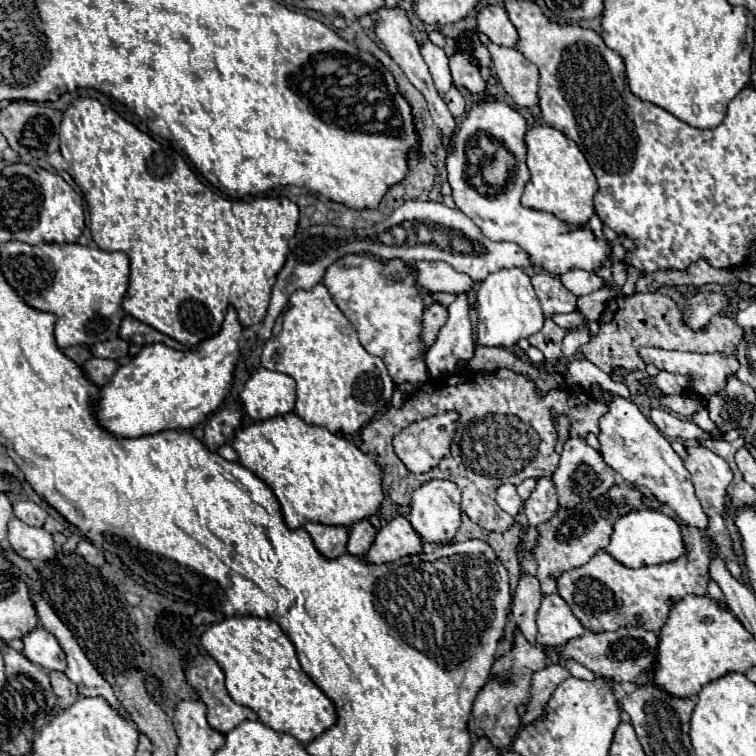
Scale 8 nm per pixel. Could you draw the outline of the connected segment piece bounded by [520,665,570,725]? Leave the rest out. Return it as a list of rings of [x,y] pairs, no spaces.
[[[550,665],[542,671],[536,671],[532,675],[532,685],[530,685],[530,701],[526,705],[526,711],[524,715],[520,717],[522,719],[522,725],[528,725],[532,721],[536,721],[542,713],[544,713],[544,707],[552,695],[552,691],[566,679],[570,677],[570,673],[566,671],[566,667],[562,665]]]

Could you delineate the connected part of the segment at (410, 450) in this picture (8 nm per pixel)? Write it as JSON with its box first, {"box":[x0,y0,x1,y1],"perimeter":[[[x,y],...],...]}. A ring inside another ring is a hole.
{"box":[394,413,456,473],"perimeter":[[[456,413],[434,415],[404,427],[394,437],[394,451],[412,473],[426,473],[446,453],[454,435]]]}

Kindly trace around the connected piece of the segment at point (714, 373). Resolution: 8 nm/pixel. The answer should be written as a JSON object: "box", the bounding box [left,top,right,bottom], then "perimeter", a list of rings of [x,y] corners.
{"box":[638,347,740,401],"perimeter":[[[642,347],[638,351],[638,355],[648,363],[654,365],[660,371],[668,371],[674,375],[684,375],[688,377],[688,393],[694,393],[698,397],[702,397],[704,401],[708,401],[712,395],[720,393],[720,389],[724,389],[728,377],[732,377],[732,373],[736,373],[736,369],[740,367],[736,357],[724,357],[724,353],[680,353],[680,351],[666,351],[666,349],[658,349],[658,347]]]}

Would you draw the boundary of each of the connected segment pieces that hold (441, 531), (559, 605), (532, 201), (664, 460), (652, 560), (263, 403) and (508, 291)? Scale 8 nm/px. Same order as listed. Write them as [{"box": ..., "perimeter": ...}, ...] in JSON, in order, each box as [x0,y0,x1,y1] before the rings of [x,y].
[{"box":[408,481,460,543],"perimeter":[[[428,481],[412,493],[412,505],[408,521],[424,543],[452,543],[460,527],[460,491],[452,481]]]},{"box":[536,593,584,647],"perimeter":[[[552,593],[542,599],[542,605],[536,615],[536,643],[542,647],[560,647],[568,641],[584,635],[584,627],[572,615],[568,603]]]},{"box":[522,125,598,225],"perimeter":[[[550,125],[532,127],[524,141],[528,147],[526,163],[530,169],[530,181],[524,189],[522,205],[538,211],[548,211],[566,223],[586,225],[594,213],[592,199],[596,195],[598,183],[578,145]]]},{"box":[600,397,706,527],"perimeter":[[[614,397],[610,401],[610,411],[600,419],[600,451],[606,461],[626,483],[644,487],[658,501],[662,501],[670,513],[676,513],[682,523],[692,527],[706,527],[706,515],[700,507],[700,501],[694,495],[694,485],[690,473],[686,471],[682,459],[674,453],[668,439],[640,413],[640,409],[624,397]]]},{"box":[604,509,684,569],"perimeter":[[[636,509],[614,523],[610,543],[604,547],[604,551],[620,561],[624,567],[640,569],[646,565],[658,565],[678,559],[684,553],[684,541],[678,523],[670,515],[652,509]]]},{"box":[238,367,296,421],"perimeter":[[[260,367],[252,373],[238,399],[242,401],[244,411],[256,421],[284,417],[294,413],[296,381],[286,373]]]},{"box":[478,269,544,347],"perimeter":[[[500,269],[490,273],[478,289],[478,345],[480,347],[514,347],[520,339],[538,333],[544,323],[538,297],[530,285],[530,277],[522,269]]]}]

